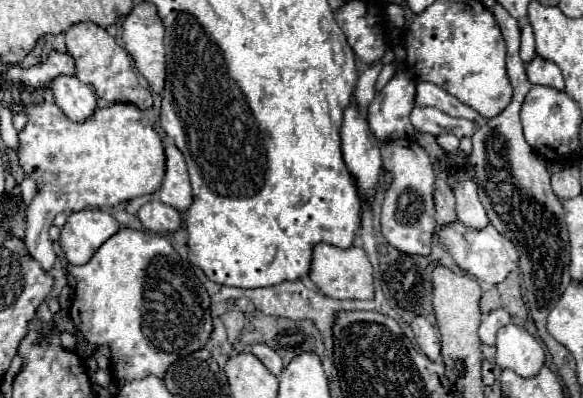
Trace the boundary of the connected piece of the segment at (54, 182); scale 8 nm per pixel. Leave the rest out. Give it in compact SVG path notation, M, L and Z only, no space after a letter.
M41 102L33 106L19 108L17 112L25 112L29 122L25 130L19 134L21 148L19 148L19 164L23 166L25 174L31 176L37 182L37 196L27 208L27 230L25 230L25 244L29 254L45 268L51 270L55 262L55 250L53 242L49 240L49 226L57 212L79 212L87 208L109 208L117 206L121 202L153 194L163 184L165 174L165 148L155 132L155 128L149 124L145 114L137 106L131 104L113 104L107 108L95 110L95 114L87 122L71 122L55 102Z

